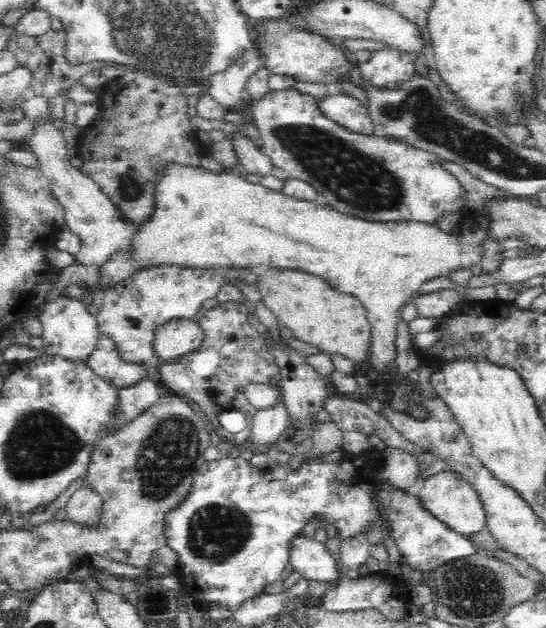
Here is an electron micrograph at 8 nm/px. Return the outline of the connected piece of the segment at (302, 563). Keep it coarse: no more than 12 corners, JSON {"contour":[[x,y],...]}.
{"contour":[[301,534],[290,563],[301,577],[332,586],[338,561],[323,543]]}

